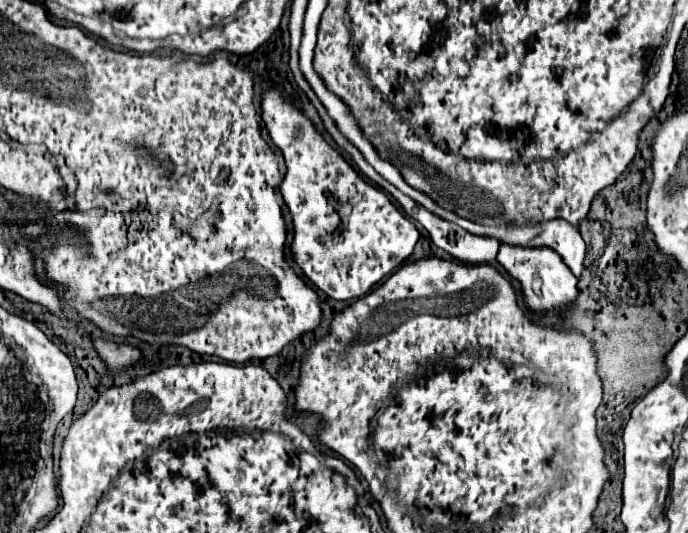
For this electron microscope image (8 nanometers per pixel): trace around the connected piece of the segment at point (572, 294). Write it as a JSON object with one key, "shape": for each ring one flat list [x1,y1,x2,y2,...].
{"shape":[[501,243,497,261,505,267,505,271,511,277,519,281,525,303,535,315,545,315,545,313,565,309,577,297,577,277,563,263,563,259,557,257,557,253,549,247,517,247,517,245]]}

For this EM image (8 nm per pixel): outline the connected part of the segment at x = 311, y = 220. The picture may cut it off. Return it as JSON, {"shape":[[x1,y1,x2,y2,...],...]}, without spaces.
{"shape":[[269,89,261,95,261,117,287,165,279,191,291,213,293,261,327,297,337,301,363,297,413,253,419,231,397,211,383,189,367,183,323,139,313,121,283,91]]}

